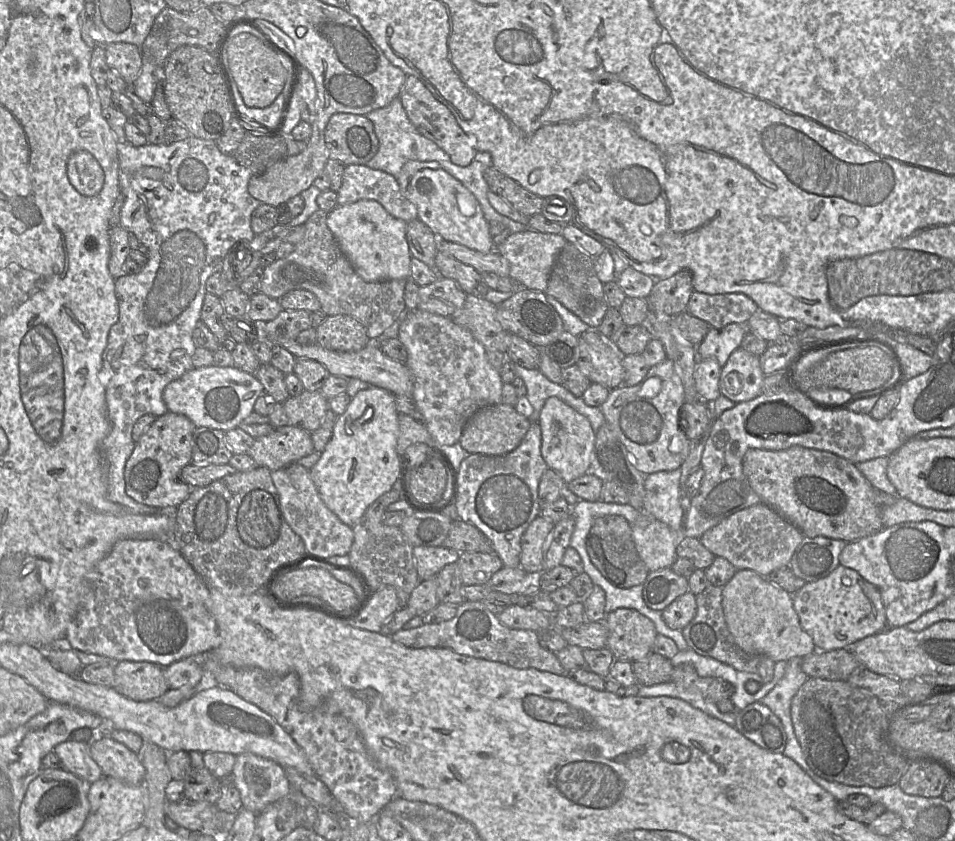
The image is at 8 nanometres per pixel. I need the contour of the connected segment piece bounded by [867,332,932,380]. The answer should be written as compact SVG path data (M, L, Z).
M891 332L867 334L892 348L901 366L903 380L925 373L932 365L932 356L911 345L891 339Z

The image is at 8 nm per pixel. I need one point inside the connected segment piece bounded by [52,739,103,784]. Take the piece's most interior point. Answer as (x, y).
(75, 757)

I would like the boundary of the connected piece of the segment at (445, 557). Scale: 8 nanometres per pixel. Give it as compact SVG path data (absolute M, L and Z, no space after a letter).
M415 546L413 555L420 581L436 577L447 564L457 562L460 552L446 546Z

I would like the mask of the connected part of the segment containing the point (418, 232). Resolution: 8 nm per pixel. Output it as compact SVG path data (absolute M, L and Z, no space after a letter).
M415 219L406 225L406 239L411 256L437 273L435 259L438 237L431 229L419 219Z

